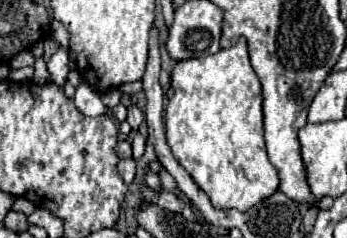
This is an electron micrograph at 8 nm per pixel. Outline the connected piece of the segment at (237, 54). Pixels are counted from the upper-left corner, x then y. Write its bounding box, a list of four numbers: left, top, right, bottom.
[167,38,279,212]

